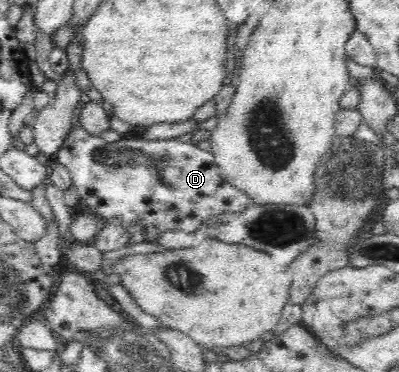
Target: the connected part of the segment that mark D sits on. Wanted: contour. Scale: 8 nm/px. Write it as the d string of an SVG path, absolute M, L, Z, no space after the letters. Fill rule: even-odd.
M72 128L68 139L53 157L64 168L70 171L73 184L85 208L98 216L99 226L106 226L110 218L121 218L121 225L130 228L132 224L140 224L145 228L154 226L157 234L164 230L181 230L182 232L194 232L208 219L220 216L224 212L244 212L248 208L251 198L221 176L215 156L208 150L200 150L192 143L182 142L178 138L174 140L145 140L132 136L123 138L117 142L107 142L99 136L89 134L87 130Z

